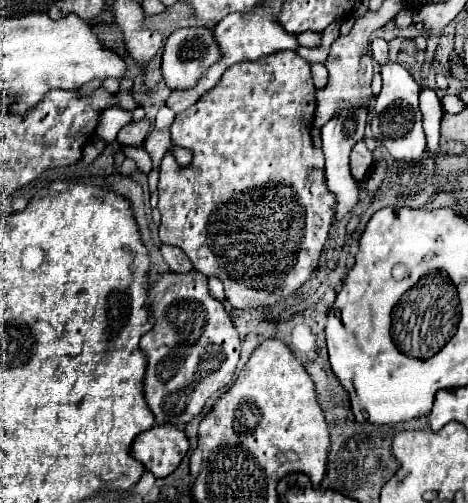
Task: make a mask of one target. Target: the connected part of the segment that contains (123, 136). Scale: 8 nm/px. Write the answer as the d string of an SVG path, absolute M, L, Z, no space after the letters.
M142 118L138 122L130 122L118 132L118 142L122 146L142 146L144 138L148 136L148 130L150 130L148 118Z

